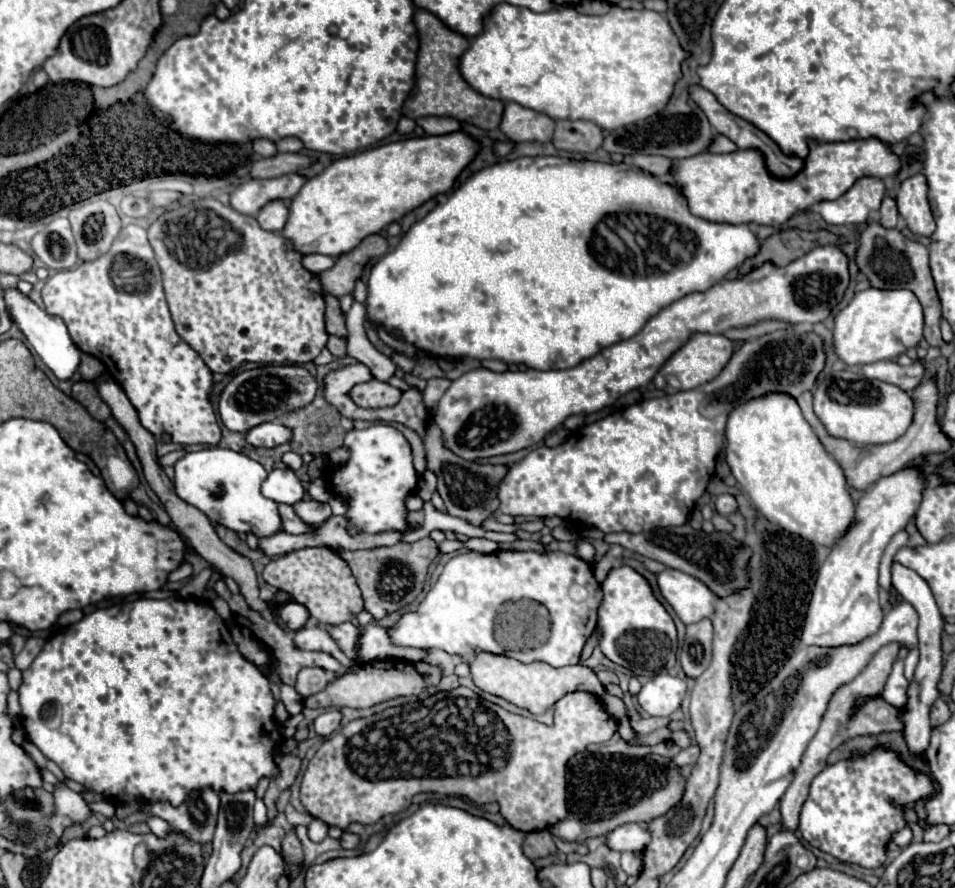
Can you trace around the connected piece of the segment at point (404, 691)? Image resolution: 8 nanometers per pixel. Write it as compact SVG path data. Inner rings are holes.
M378 660L378 662L366 662L356 674L344 674L336 682L328 684L322 692L308 696L304 700L306 708L372 708L380 702L400 698L400 696L412 696L426 690L426 678L418 674L414 664L402 662L402 660Z

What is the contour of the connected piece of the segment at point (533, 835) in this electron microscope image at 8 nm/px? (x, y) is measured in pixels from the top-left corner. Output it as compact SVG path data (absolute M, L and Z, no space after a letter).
M548 830L528 832L526 836L528 836L528 844L524 842L524 854L526 854L530 860L536 860L536 858L542 858L542 856L548 856L548 854L556 852L552 834L550 834Z

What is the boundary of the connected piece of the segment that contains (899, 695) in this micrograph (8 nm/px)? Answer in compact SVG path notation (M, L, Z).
M902 646L900 656L894 664L894 670L892 670L892 674L886 682L884 692L882 692L884 700L898 706L898 708L904 708L904 704L906 704L906 688L908 688L908 680L904 678L904 658L906 658L906 654L908 654L908 650L906 650L906 646Z

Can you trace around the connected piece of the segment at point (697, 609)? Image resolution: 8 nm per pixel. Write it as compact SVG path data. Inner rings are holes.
M666 568L658 574L658 586L662 596L686 626L712 616L714 594L698 578Z

